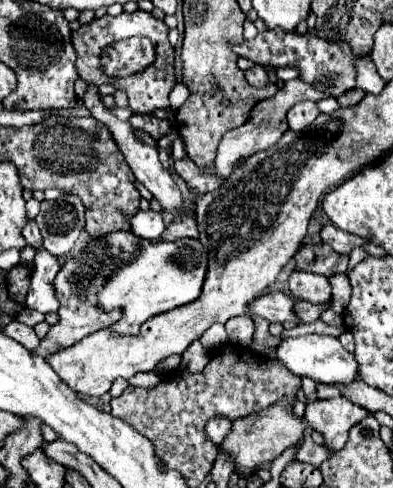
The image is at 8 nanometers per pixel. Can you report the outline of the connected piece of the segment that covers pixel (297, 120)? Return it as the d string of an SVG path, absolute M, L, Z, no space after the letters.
M298 102L288 112L288 126L294 132L302 132L308 124L312 124L316 120L318 114L320 114L320 110L314 102Z

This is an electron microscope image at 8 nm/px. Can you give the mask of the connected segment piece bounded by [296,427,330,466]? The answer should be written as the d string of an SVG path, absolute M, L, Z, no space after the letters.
M311 427L306 428L304 432L304 444L302 444L302 448L298 450L296 460L302 460L302 462L306 462L306 464L320 466L320 464L330 456L330 452L328 452L324 446L318 446L318 444L312 442L312 432L313 429Z

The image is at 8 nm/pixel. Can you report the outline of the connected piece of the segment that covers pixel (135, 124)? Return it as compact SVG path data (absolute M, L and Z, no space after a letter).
M132 114L128 122L130 122L132 128L144 130L144 132L148 132L152 138L156 138L156 140L160 140L162 136L166 136L168 130L170 130L170 122L168 122L168 120L160 120L160 118L156 118L156 116L152 116L152 114L146 114L146 116Z

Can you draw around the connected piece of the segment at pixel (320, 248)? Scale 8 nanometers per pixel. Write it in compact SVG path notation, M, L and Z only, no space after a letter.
M310 244L302 246L294 254L296 270L306 270L322 276L334 276L346 272L348 266L348 256L336 254L330 246L326 244Z

